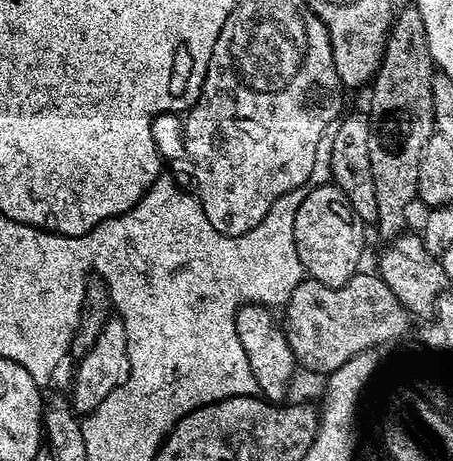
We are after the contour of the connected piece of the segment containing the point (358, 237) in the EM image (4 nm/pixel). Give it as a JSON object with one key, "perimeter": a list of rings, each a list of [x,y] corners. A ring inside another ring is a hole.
{"perimeter":[[[310,187],[300,209],[296,209],[294,226],[296,253],[302,262],[303,272],[318,283],[342,287],[353,275],[359,274],[362,250],[366,247],[366,231],[339,187]]]}

